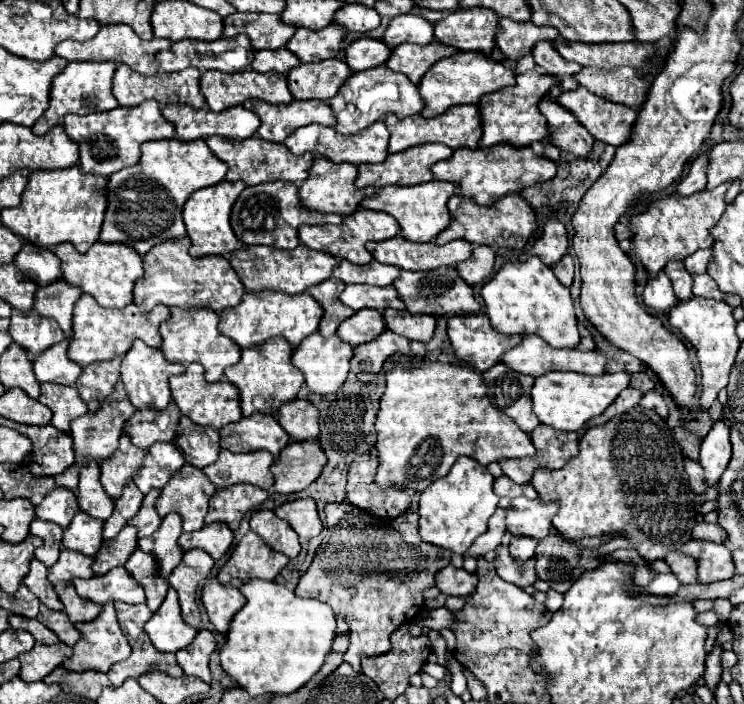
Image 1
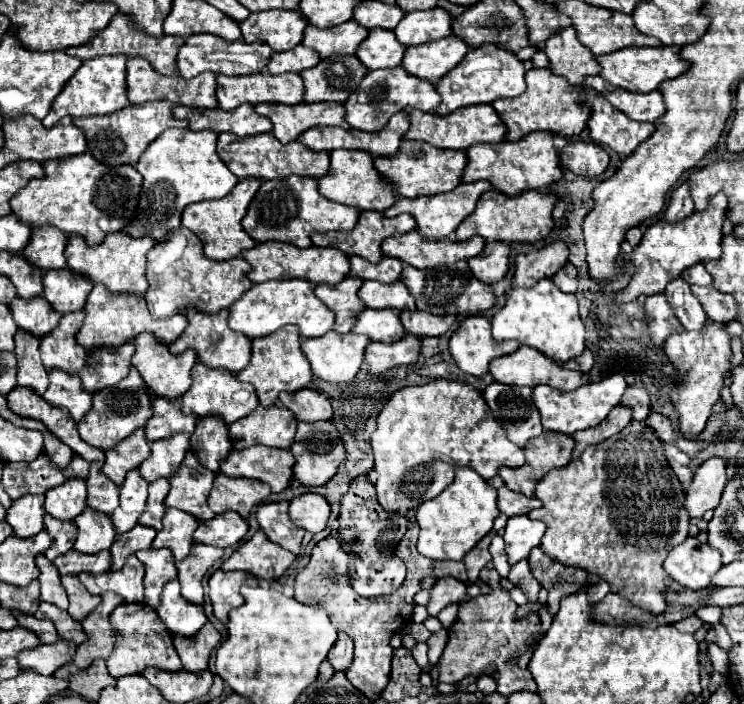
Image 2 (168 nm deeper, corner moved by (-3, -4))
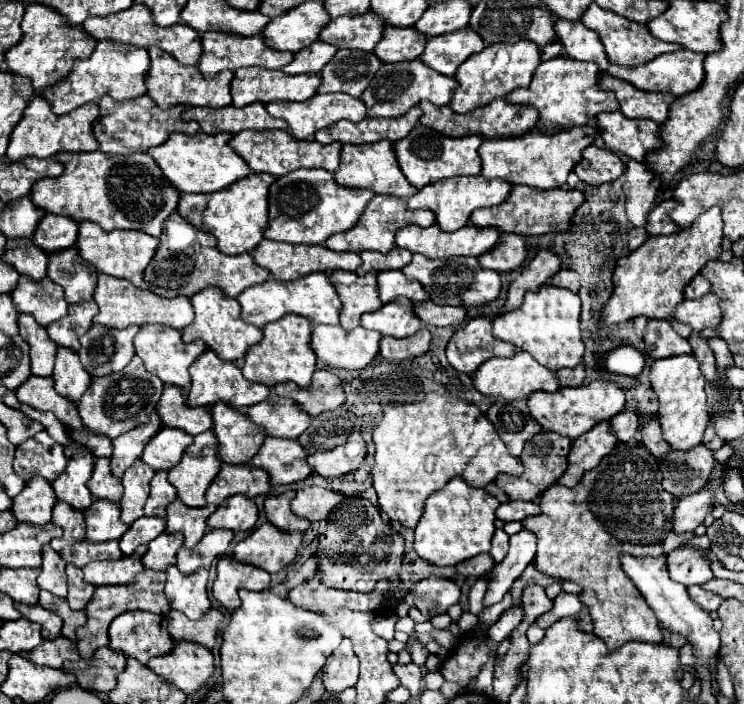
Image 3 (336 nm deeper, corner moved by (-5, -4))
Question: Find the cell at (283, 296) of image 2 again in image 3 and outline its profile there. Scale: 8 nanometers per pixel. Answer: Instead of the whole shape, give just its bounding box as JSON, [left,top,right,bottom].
[236,272,342,328]

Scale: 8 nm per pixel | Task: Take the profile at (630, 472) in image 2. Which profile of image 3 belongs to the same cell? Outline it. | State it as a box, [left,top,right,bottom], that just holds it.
[522,444,674,650]

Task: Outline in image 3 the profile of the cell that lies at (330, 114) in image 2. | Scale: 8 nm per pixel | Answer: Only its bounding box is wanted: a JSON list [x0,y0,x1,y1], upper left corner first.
[282,94,366,140]

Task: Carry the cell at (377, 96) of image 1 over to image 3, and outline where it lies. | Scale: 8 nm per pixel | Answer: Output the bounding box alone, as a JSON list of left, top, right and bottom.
[362,60,458,118]

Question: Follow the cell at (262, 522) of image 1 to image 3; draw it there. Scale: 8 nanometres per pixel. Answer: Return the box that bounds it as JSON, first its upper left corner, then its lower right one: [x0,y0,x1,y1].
[264,490,310,532]

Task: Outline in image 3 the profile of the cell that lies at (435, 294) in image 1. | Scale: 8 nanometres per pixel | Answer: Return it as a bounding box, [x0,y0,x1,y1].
[402,254,502,306]

